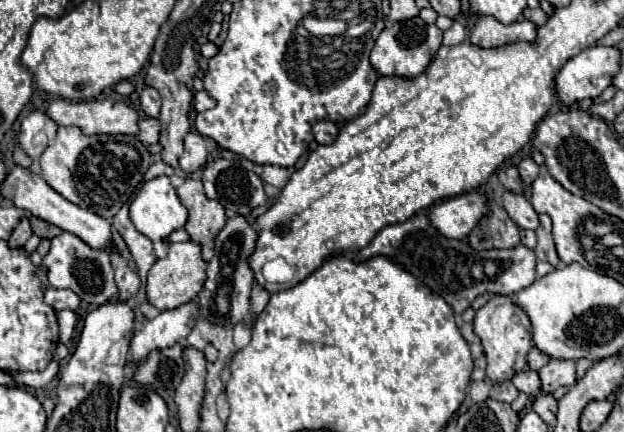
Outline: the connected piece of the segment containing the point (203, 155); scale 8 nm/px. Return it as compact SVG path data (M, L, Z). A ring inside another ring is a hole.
M190 131L184 137L184 153L178 159L180 169L186 171L186 173L196 173L198 169L204 167L206 159L208 159L208 151L206 151L204 137L200 133L196 133L196 131Z

